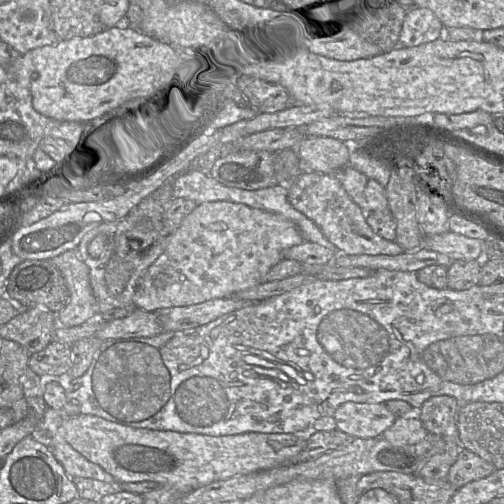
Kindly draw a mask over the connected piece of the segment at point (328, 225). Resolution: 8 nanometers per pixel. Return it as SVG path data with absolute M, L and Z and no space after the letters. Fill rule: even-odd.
M302 172L289 186L287 199L294 209L311 219L322 231L323 235L338 250L349 255L398 255L403 249L394 241L389 241L376 234L365 219L364 211L349 197L334 174Z

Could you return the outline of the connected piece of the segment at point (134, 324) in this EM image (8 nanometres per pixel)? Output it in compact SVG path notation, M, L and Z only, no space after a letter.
M135 308L127 317L106 322L95 336L101 341L106 341L147 338L162 332L163 327L155 312Z

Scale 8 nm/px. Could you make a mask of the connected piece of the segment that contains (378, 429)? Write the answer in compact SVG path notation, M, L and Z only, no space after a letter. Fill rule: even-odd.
M345 402L333 415L337 429L353 438L380 438L397 417L384 403Z

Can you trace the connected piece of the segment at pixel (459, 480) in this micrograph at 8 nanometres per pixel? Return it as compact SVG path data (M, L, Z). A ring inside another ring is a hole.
M463 449L451 466L447 480L456 489L465 484L485 478L492 474L496 468L469 450Z

